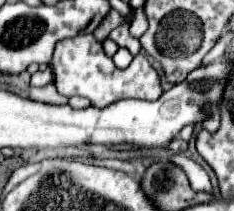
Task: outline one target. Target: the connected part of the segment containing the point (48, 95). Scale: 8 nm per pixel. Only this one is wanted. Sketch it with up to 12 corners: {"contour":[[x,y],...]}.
{"contour":[[54,85],[30,87],[28,97],[54,105],[68,103]]}

